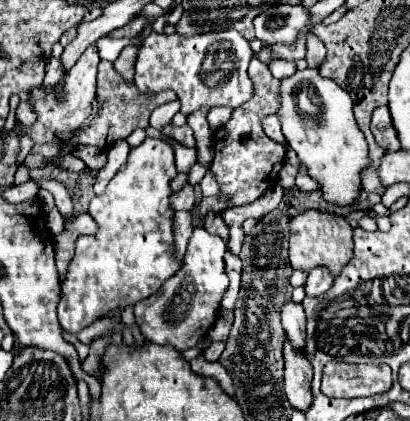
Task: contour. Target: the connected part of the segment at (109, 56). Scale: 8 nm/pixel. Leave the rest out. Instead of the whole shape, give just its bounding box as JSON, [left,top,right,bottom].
[96,37,141,62]

